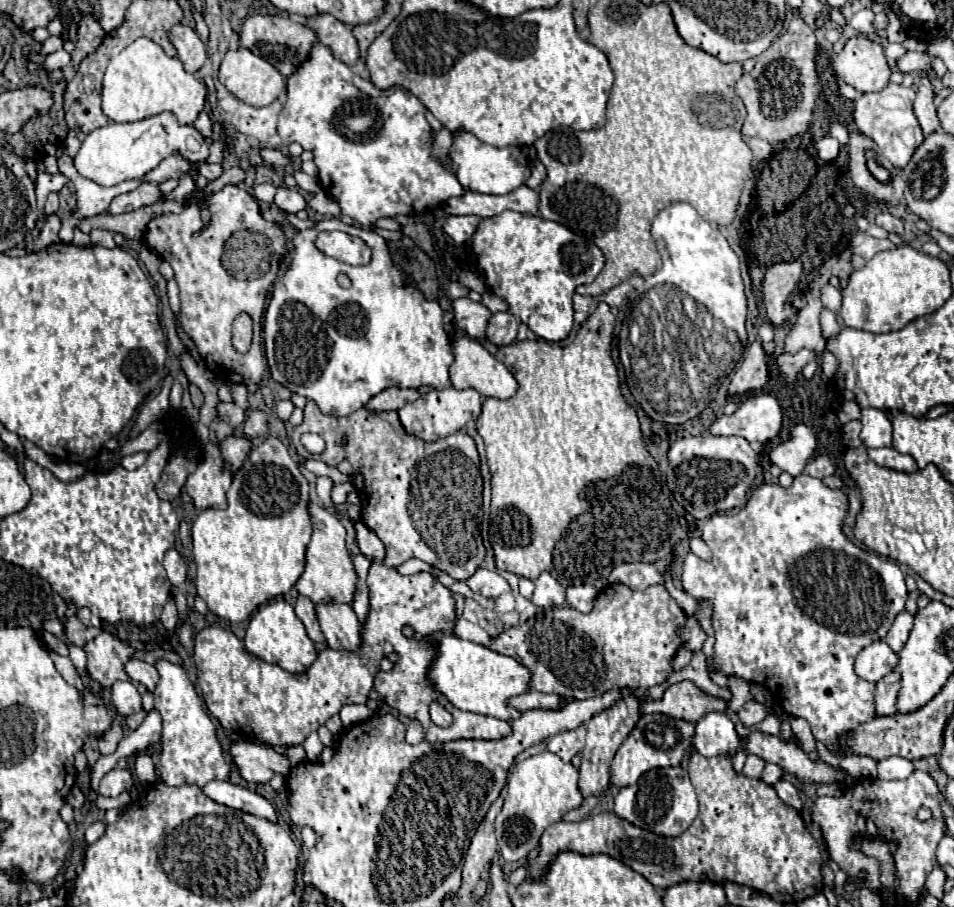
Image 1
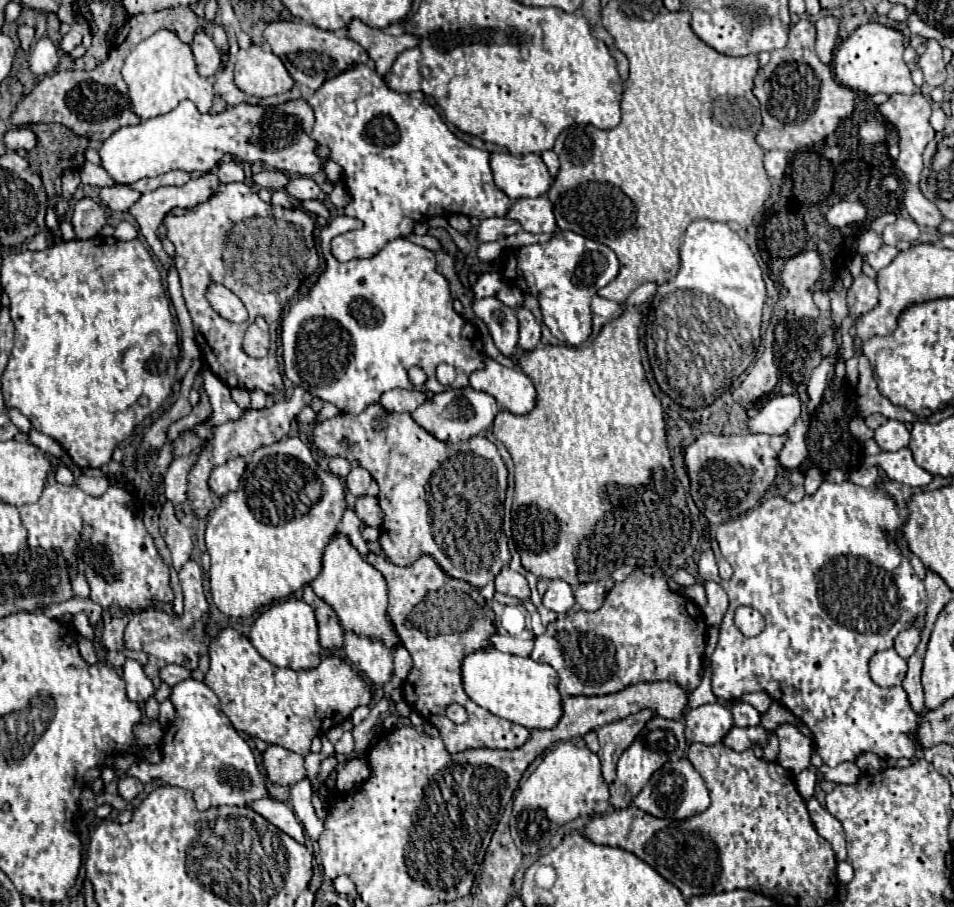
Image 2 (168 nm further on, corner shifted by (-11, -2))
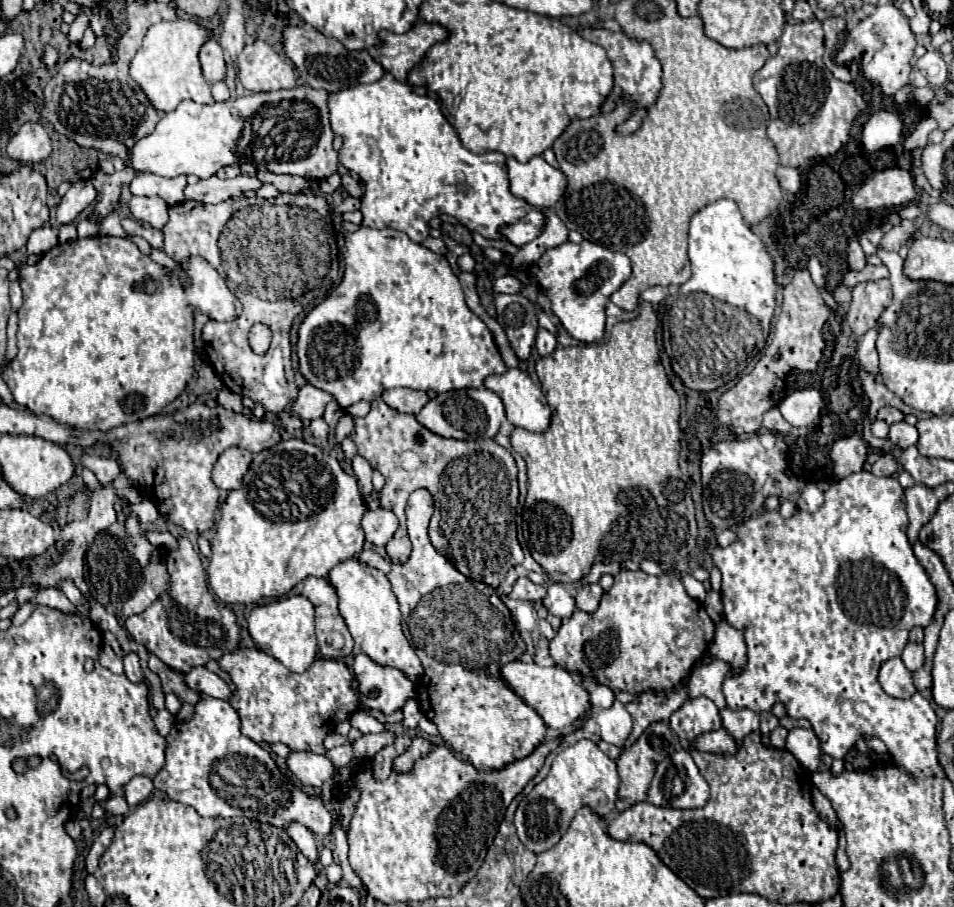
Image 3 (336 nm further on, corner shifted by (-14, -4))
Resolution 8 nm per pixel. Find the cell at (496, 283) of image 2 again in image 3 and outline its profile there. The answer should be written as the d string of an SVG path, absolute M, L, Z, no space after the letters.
M502 276L492 282L494 294L516 294L516 292L520 292L520 288L522 288L522 284L512 276Z

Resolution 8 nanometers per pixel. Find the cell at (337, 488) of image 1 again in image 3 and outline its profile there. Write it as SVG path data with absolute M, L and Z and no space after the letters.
M388 508L366 510L366 514L362 516L362 528L366 534L366 542L384 546L398 530L398 518Z

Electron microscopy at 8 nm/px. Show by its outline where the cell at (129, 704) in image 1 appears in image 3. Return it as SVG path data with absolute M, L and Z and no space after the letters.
M130 652L130 654L124 656L124 674L126 674L126 678L128 678L130 682L134 682L134 684L144 682L144 670L142 670L142 666L140 666L138 654Z

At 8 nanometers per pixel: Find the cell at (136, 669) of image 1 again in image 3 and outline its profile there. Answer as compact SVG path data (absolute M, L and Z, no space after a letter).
M198 666L198 668L192 668L190 672L184 674L184 682L190 690L196 690L196 692L204 692L208 696L214 696L214 698L222 698L222 700L228 700L230 698L230 688L228 684L214 672L208 672L206 668Z

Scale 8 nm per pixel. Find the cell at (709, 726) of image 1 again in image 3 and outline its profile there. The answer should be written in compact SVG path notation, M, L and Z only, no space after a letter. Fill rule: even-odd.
M700 696L700 698L694 698L694 700L686 700L670 716L670 728L680 738L684 738L688 742L694 742L704 732L712 732L712 730L720 730L722 728L720 710L706 696ZM686 718L690 720L690 730L688 732L686 732Z

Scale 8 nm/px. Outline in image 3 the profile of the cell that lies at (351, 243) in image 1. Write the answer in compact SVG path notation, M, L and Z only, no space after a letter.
M388 72L374 84L358 84L354 88L328 94L328 108L332 132L344 140L344 146L338 152L340 164L350 172L356 172L366 186L360 208L364 214L364 226L378 230L394 228L406 232L414 242L422 242L428 238L430 218L450 214L468 230L476 230L490 240L500 240L500 226L514 224L530 212L530 204L512 196L508 190L506 156L502 152L474 154L466 150L454 128L444 118L438 102L430 96L418 96L410 84L394 80Z

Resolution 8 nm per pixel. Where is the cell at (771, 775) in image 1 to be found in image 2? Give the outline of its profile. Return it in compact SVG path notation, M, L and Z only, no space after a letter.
M781 724L775 734L779 736L779 756L777 762L785 768L791 770L793 774L799 774L801 770L811 766L811 754L813 754L813 740L805 734L799 732L797 726L791 724Z

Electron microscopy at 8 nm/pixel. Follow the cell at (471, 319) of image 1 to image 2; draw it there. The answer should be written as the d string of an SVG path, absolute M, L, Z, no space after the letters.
M481 298L475 300L473 312L487 324L495 346L501 350L503 356L515 356L517 340L519 340L519 320L517 312L505 306L501 300Z

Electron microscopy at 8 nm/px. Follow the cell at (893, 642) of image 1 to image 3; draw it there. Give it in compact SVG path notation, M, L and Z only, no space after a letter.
M908 642L900 658L902 658L902 662L906 664L906 668L908 668L910 672L916 672L916 670L924 664L922 644L918 644L918 642Z

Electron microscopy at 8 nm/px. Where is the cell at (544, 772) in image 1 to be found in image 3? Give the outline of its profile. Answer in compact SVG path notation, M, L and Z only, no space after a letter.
M580 740L560 754L556 754L548 776L532 788L528 796L518 804L514 814L514 826L520 842L534 854L550 850L558 844L568 830L572 818L580 808L590 808L594 814L606 818L614 812L618 796L618 772L616 762L610 760L592 740Z

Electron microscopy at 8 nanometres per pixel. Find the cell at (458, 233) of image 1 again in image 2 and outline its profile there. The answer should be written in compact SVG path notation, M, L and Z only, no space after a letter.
M487 218L477 228L477 238L481 242L495 242L495 240L503 240L511 234L517 234L521 230L523 228L519 226L519 222L515 222L511 218Z

